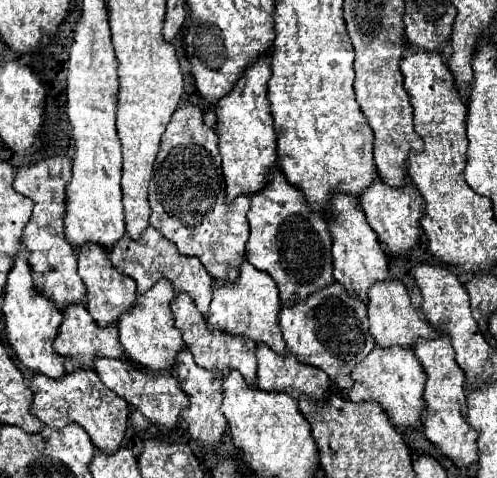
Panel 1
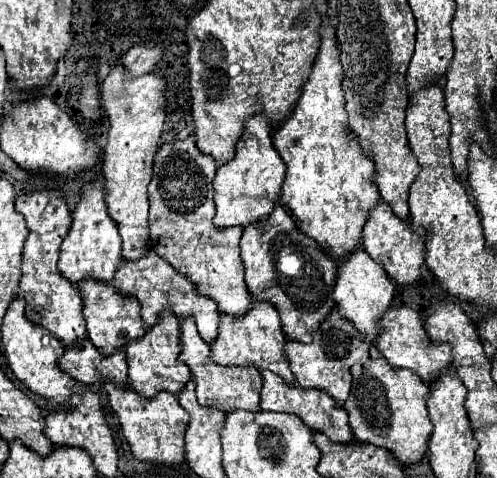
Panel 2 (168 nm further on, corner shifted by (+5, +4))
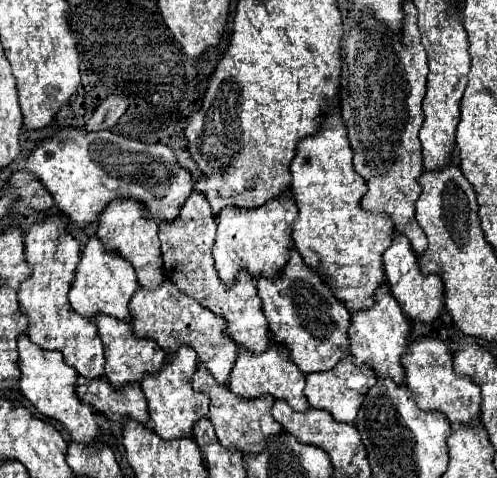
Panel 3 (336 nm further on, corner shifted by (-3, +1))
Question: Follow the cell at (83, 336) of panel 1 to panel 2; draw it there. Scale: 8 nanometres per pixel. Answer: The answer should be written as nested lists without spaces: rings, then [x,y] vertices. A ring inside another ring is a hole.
[[[88,340],[84,348],[66,350],[60,358],[60,368],[76,382],[82,384],[104,384],[112,382],[118,388],[128,386],[128,366],[124,352],[114,352],[112,356],[104,356],[94,348]]]

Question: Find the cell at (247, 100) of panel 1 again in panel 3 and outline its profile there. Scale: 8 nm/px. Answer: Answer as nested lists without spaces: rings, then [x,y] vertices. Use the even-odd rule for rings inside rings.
[[[292,189],[284,191],[284,195],[270,199],[268,203],[256,209],[224,207],[224,211],[220,211],[218,215],[218,233],[212,249],[220,279],[230,285],[240,269],[248,269],[254,277],[276,277],[280,273],[280,267],[286,265],[284,261],[288,261],[290,233],[296,215],[298,209],[294,203]]]

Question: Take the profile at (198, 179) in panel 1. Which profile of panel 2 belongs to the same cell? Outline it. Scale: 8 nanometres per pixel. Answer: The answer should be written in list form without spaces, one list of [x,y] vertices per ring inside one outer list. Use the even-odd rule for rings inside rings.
[[[188,136],[182,142],[166,144],[160,152],[156,152],[152,182],[148,184],[148,200],[150,200],[150,238],[152,250],[164,258],[174,270],[180,270],[198,290],[198,294],[212,298],[218,304],[220,314],[244,316],[252,306],[252,296],[244,282],[244,264],[240,258],[240,238],[242,228],[224,228],[216,230],[214,218],[214,200],[212,200],[212,178],[216,174],[216,164],[210,156],[200,154],[194,146],[194,138]]]

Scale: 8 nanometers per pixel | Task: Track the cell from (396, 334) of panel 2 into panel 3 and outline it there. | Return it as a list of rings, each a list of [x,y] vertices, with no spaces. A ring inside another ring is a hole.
[[[416,337],[406,345],[406,353],[402,355],[402,367],[406,371],[406,387],[414,393],[414,399],[418,403],[420,409],[436,409],[440,413],[444,413],[448,417],[448,421],[452,425],[462,425],[462,423],[474,423],[480,417],[480,389],[478,385],[464,375],[456,375],[452,369],[452,355],[446,347],[444,341],[436,339],[436,337]]]

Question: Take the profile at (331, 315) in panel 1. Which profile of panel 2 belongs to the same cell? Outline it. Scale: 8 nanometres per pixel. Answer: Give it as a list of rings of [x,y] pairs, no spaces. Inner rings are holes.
[[[334,308],[326,322],[320,326],[320,330],[314,334],[312,344],[300,344],[294,340],[286,342],[286,354],[290,362],[290,370],[296,376],[296,382],[302,388],[316,388],[326,392],[328,396],[334,398],[336,406],[344,406],[350,386],[352,386],[352,374],[350,368],[356,362],[366,362],[370,358],[370,344],[364,342],[360,334],[356,334],[356,328],[340,316],[340,312]]]

